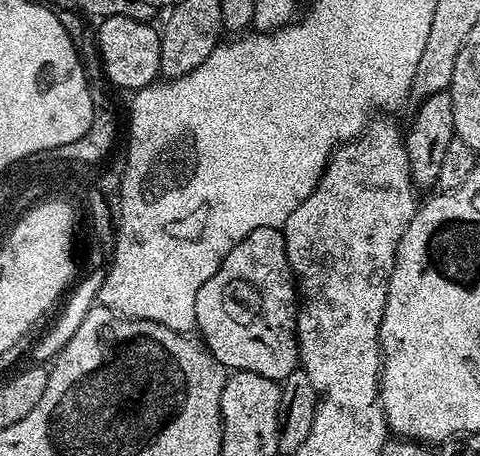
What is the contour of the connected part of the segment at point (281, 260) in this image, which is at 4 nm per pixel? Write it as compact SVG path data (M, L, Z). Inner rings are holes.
M254 228L222 260L220 270L198 288L195 329L229 371L258 372L283 383L298 369L297 309L298 286L288 263L283 229Z

